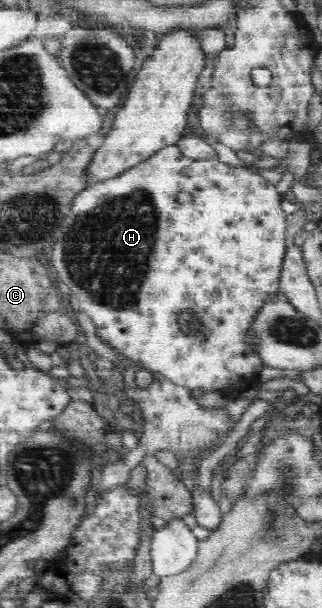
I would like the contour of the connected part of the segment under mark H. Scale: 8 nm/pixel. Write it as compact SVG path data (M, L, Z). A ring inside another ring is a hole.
M171 143L137 163L137 166L127 167L121 174L91 183L82 190L74 198L72 208L65 214L57 240L48 250L47 256L51 258L49 263L55 272L54 276L61 278L61 282L70 288L76 307L93 321L96 336L111 345L117 353L139 362L149 371L158 372L160 377L191 390L219 390L223 394L235 396L239 393L239 390L235 390L235 384L239 384L239 380L251 382L251 378L264 366L254 350L256 338L250 332L250 326L265 300L272 299L280 290L281 269L288 252L285 243L287 214L281 209L281 202L282 198L275 185L261 175L246 167L227 165L218 159L187 158L181 154L180 147Z

